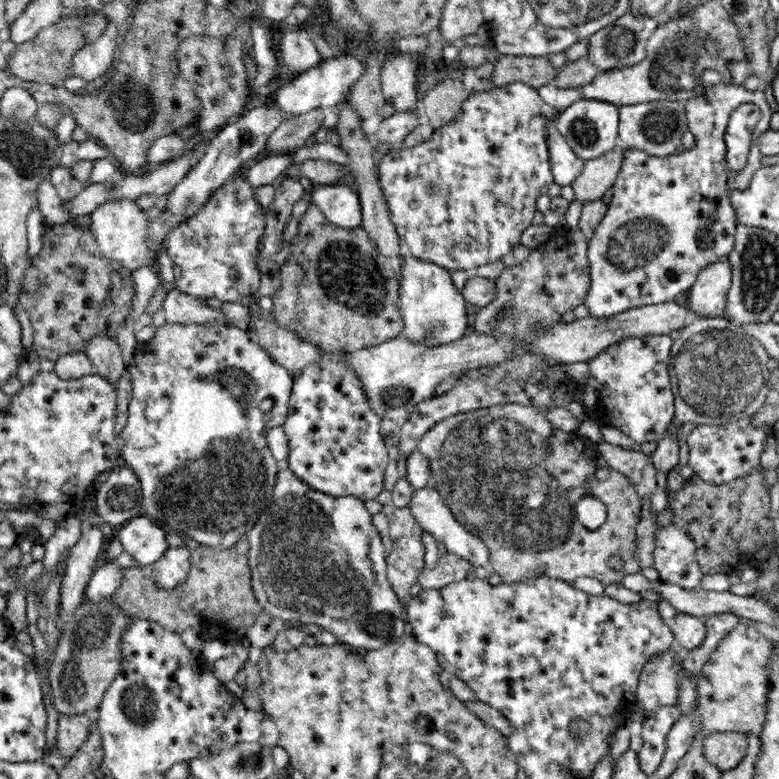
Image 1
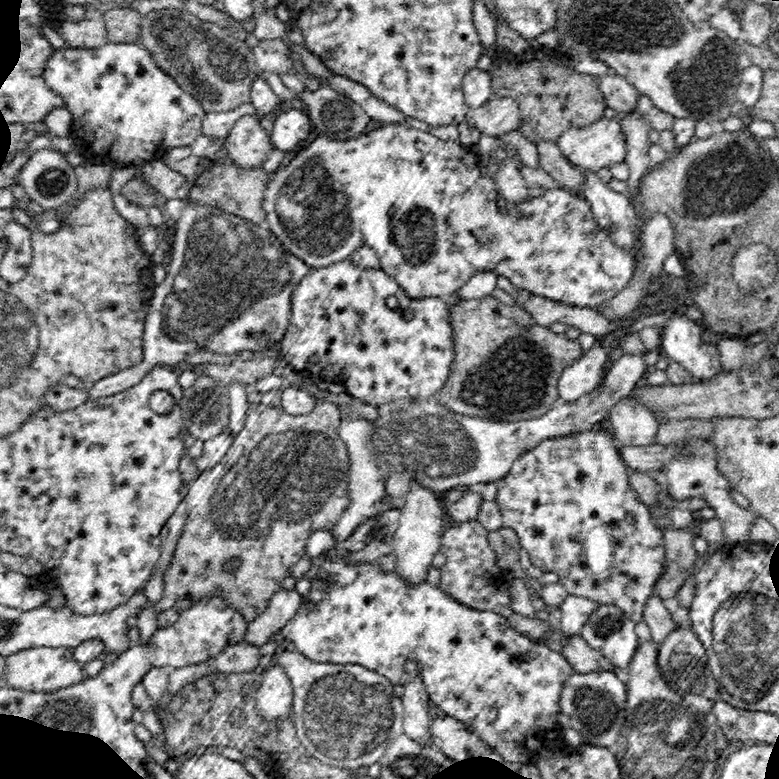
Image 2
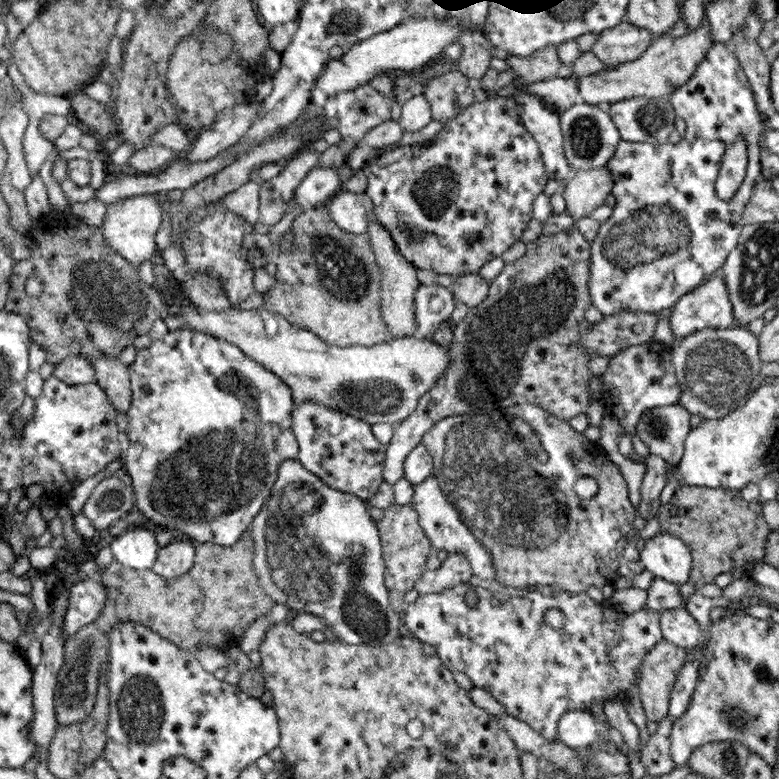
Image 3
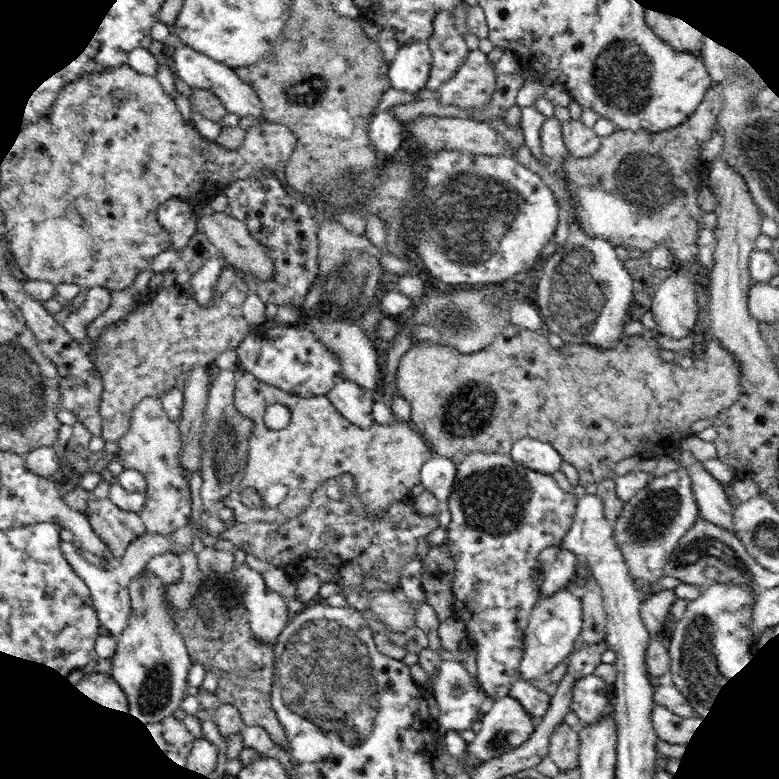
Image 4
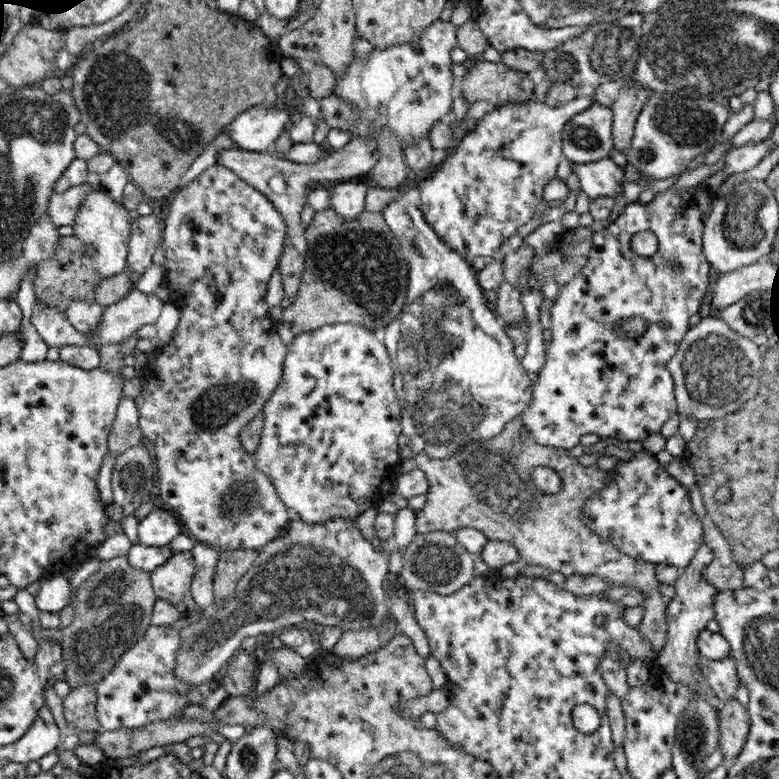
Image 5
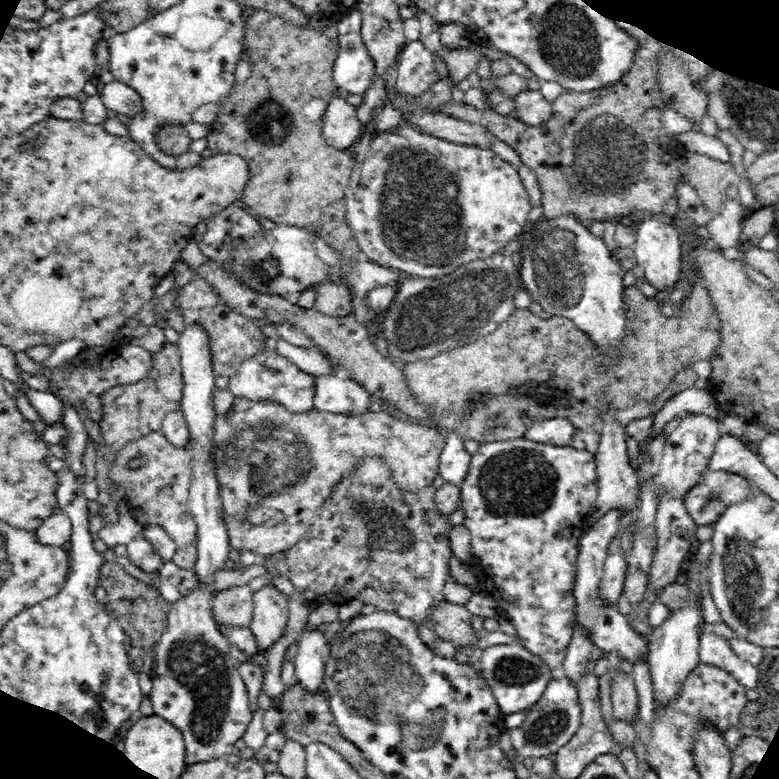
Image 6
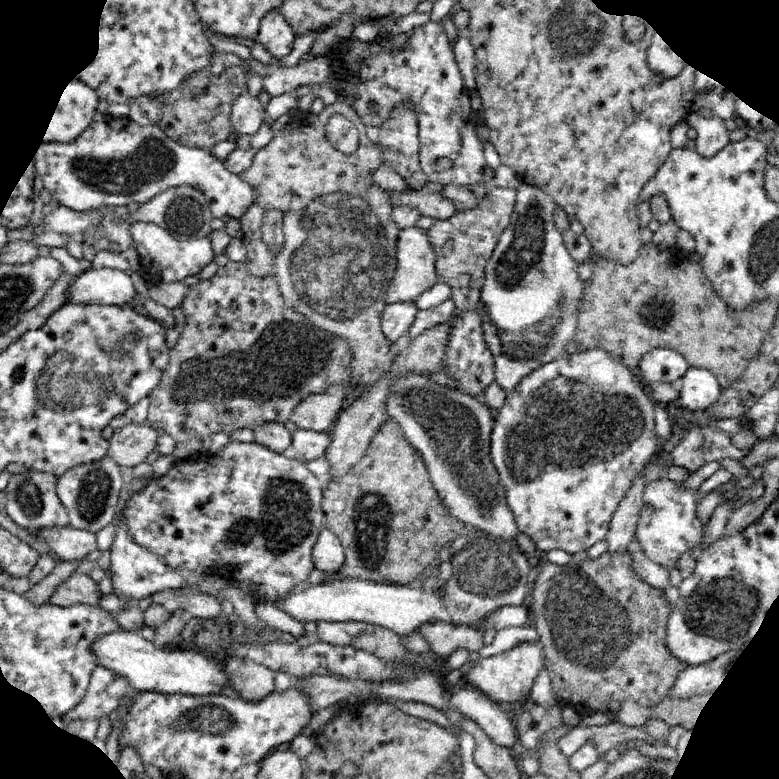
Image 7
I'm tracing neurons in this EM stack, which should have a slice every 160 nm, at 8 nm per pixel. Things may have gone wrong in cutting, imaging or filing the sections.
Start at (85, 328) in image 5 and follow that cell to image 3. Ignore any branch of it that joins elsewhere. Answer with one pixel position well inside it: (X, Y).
(112, 374)

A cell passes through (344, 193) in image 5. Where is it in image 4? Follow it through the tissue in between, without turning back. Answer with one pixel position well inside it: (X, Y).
(532, 455)

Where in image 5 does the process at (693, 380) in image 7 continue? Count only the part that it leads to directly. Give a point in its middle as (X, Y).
(159, 528)

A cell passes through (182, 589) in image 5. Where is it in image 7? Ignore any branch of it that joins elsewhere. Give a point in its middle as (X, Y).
(663, 365)

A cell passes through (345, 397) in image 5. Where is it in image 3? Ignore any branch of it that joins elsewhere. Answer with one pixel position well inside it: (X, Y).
(339, 448)

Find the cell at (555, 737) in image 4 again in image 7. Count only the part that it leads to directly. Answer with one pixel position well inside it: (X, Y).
(79, 587)

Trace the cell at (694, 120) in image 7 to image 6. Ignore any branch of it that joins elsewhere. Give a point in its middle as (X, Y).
(122, 99)

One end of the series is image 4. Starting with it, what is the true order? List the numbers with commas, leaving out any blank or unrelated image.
4, 6, 7, 3, 1, 2, 5

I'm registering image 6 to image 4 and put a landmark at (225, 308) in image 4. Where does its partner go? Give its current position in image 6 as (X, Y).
(213, 339)

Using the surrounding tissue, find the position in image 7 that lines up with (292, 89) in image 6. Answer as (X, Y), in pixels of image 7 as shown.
(699, 323)

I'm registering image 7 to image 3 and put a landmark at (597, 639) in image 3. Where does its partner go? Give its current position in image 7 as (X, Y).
(346, 68)

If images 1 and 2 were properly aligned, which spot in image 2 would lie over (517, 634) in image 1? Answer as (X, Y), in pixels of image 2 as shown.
(126, 470)

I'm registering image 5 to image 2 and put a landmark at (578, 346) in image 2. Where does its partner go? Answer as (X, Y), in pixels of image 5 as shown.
(312, 212)

